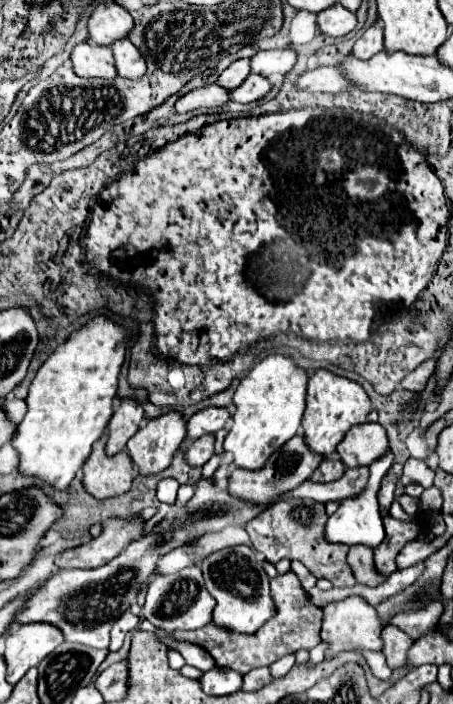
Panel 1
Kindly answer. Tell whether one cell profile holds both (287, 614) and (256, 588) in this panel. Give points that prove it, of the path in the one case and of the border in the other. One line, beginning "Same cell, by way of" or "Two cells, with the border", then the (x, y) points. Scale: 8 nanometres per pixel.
Two cells, with the border (220, 629), (224, 629), (227, 633), (257, 634), (258, 630), (261, 630), (262, 626), (265, 626), (277, 614), (277, 606), (271, 593), (269, 579)

